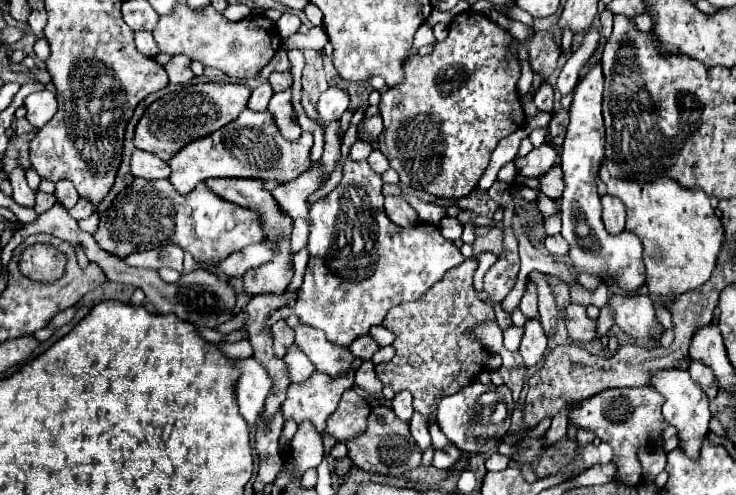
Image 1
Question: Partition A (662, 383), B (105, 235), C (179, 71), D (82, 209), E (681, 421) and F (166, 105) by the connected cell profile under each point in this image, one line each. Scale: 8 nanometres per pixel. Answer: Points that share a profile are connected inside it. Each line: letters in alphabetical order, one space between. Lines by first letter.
A E
B
C
D
F

